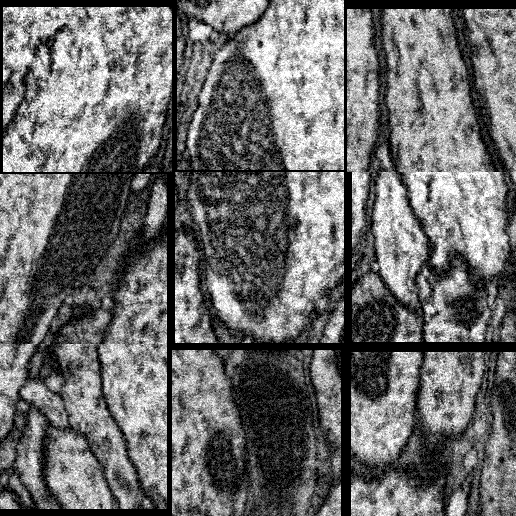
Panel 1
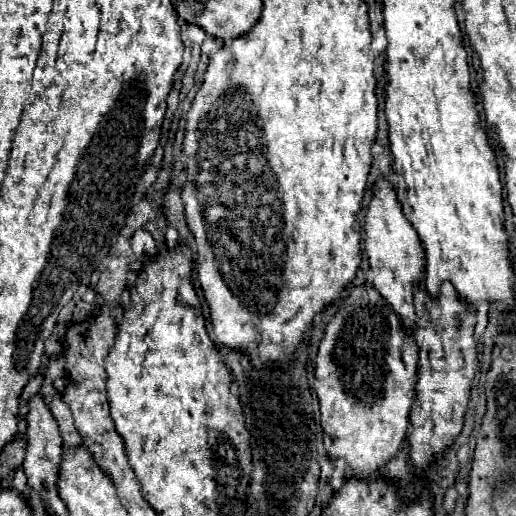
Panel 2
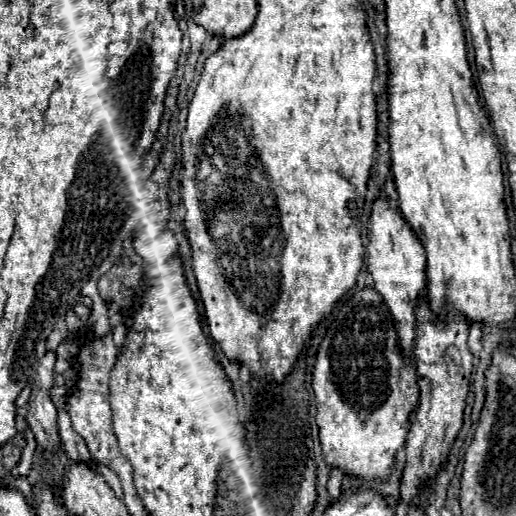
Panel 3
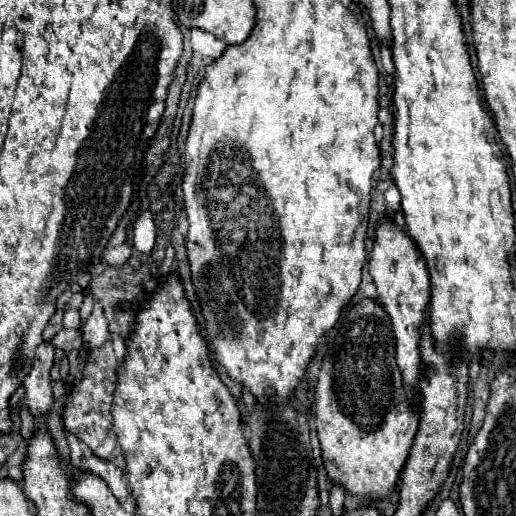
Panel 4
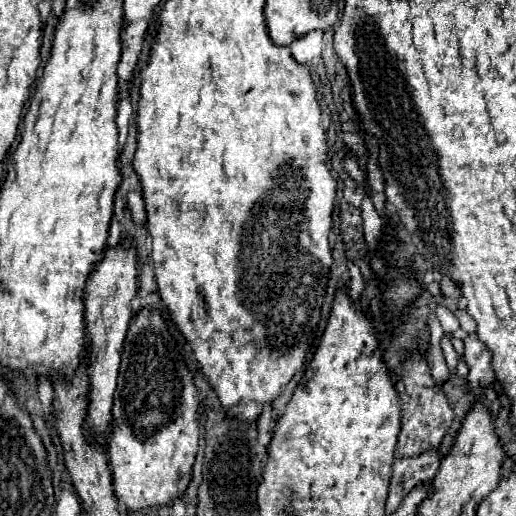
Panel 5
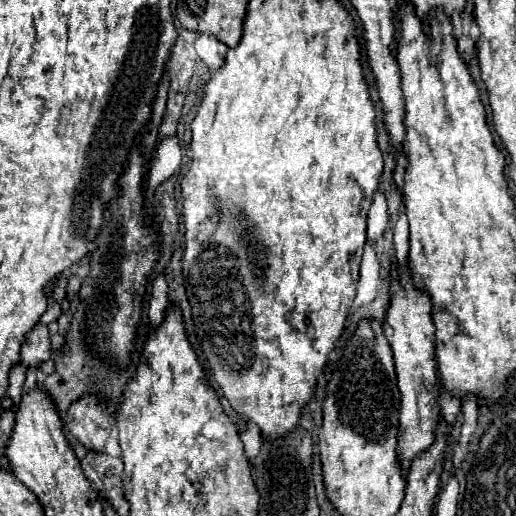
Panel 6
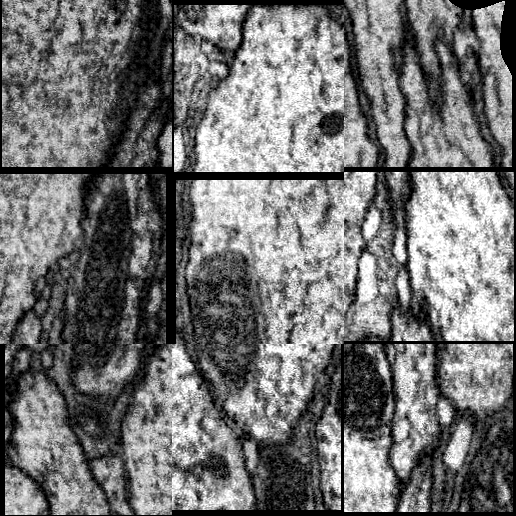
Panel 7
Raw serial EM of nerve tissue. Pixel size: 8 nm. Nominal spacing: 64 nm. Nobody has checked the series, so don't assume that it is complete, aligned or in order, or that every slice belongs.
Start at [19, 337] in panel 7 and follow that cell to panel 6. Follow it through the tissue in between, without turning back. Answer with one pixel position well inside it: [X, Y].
[36, 347]

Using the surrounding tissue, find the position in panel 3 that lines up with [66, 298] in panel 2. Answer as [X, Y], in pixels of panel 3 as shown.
[68, 302]

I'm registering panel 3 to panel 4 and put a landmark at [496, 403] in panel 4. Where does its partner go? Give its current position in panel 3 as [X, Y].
[494, 399]

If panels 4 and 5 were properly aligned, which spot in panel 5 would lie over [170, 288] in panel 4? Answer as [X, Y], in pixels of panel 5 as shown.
[345, 288]

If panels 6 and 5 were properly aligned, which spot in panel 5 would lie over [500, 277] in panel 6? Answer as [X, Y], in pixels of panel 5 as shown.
[15, 277]

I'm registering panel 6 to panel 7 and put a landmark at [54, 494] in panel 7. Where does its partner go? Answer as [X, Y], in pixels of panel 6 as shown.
[49, 495]

